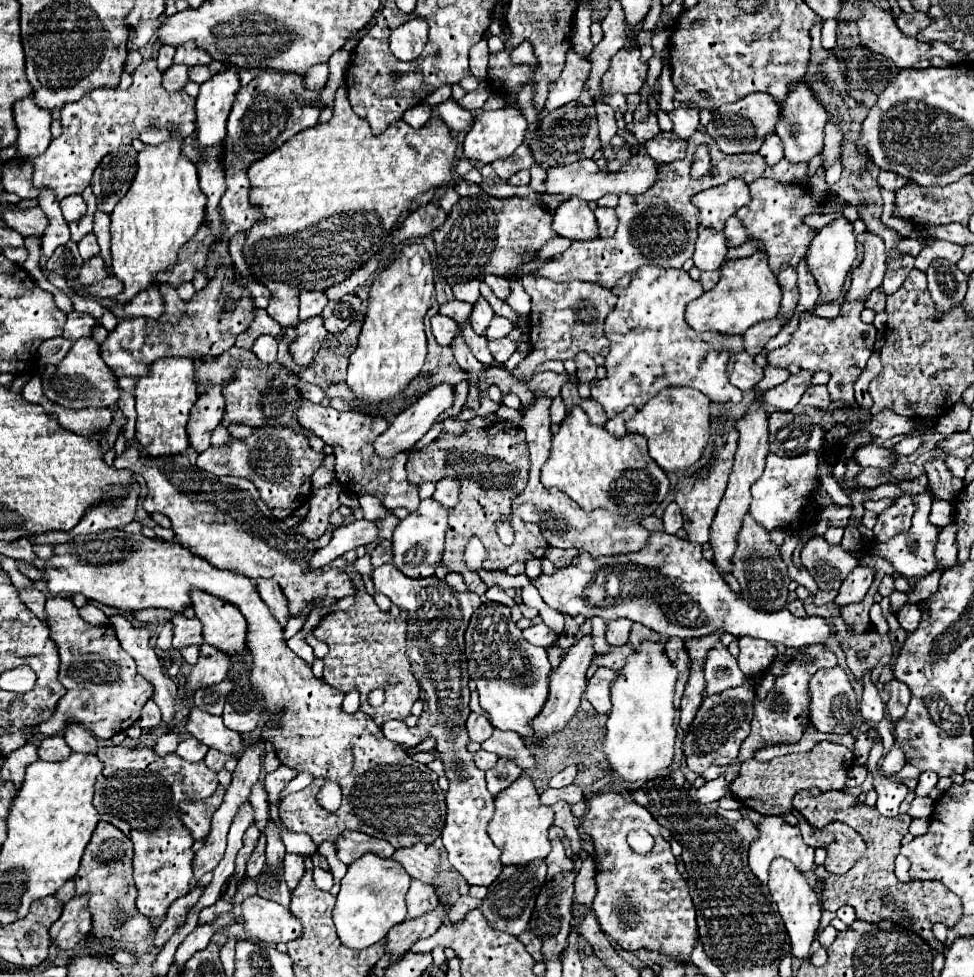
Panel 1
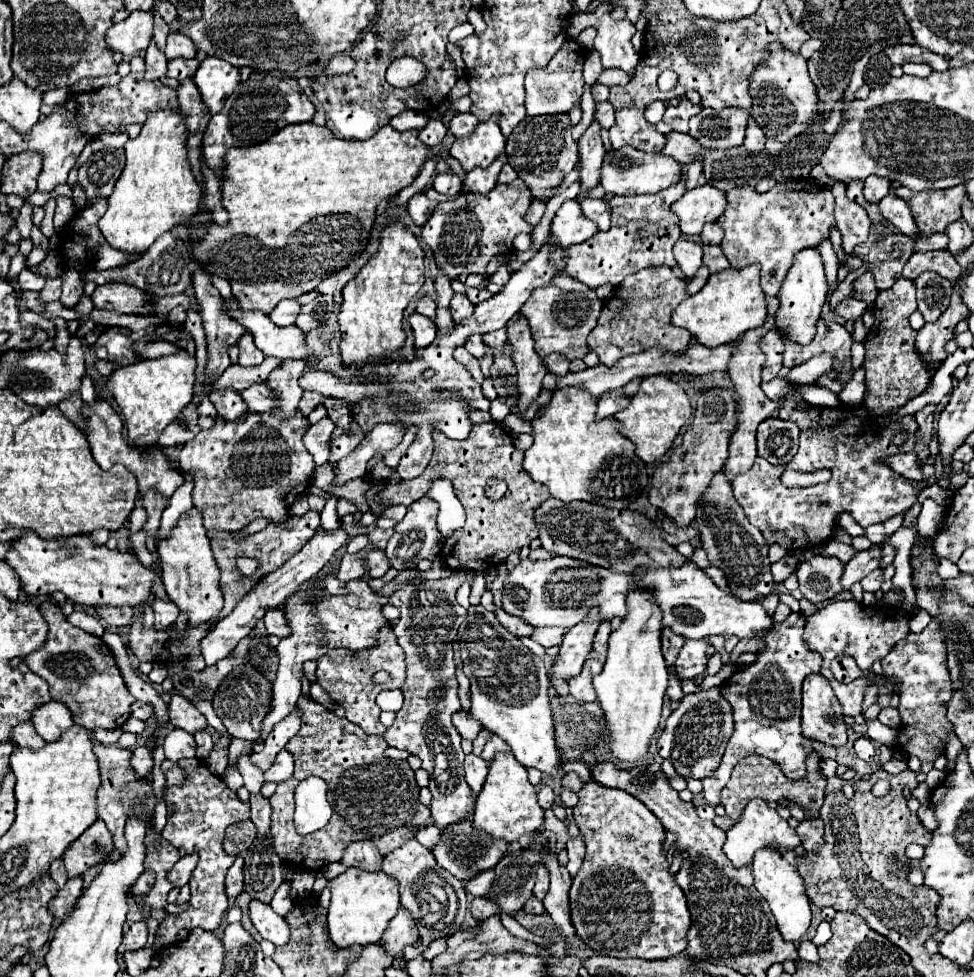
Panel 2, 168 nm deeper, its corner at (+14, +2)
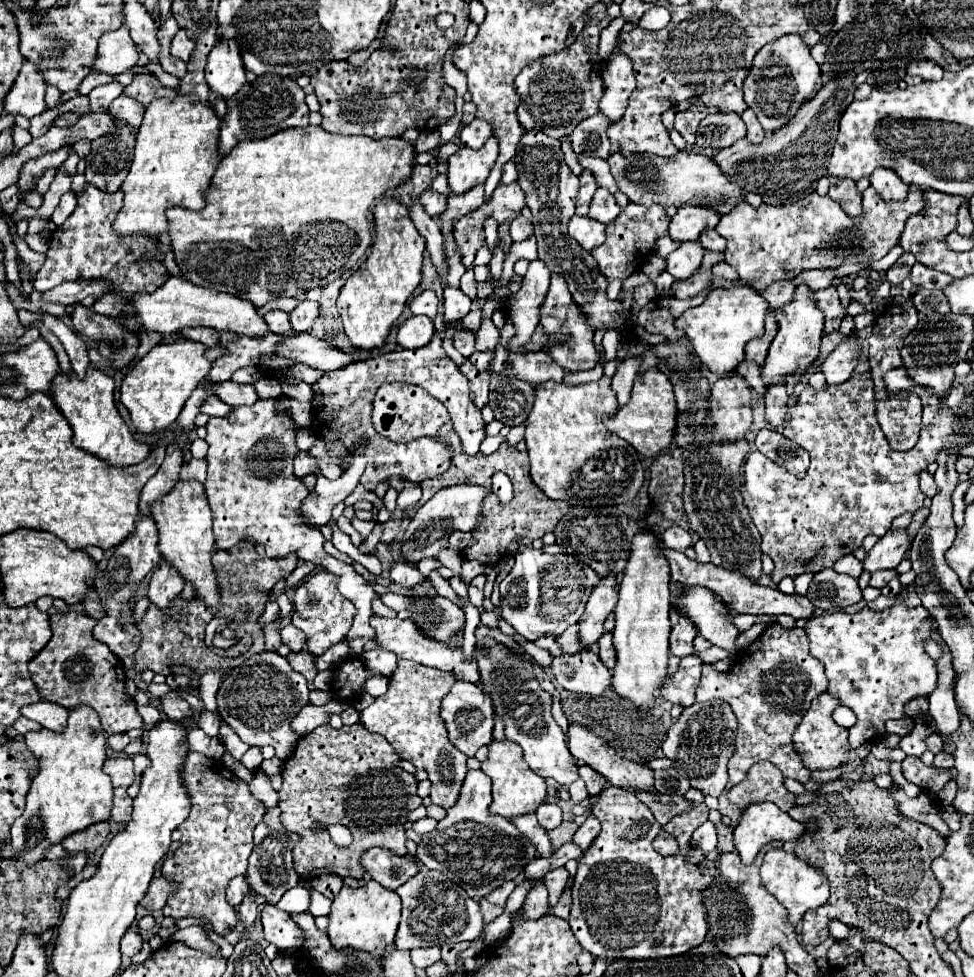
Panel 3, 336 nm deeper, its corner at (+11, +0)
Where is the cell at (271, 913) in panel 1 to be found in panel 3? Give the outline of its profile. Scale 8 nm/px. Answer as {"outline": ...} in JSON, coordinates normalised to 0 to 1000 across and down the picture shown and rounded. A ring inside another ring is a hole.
{"outline":[[[272,926],[268,932],[272,961],[286,971],[309,971],[313,967],[313,955],[299,941],[297,934],[284,930],[282,926]]]}

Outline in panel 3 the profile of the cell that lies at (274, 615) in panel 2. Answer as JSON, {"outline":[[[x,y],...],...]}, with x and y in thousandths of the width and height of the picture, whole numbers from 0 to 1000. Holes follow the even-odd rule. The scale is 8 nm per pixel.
{"outline":[[[299,638],[289,644],[289,654],[291,654],[291,658],[293,658],[301,668],[311,666],[311,664],[313,664],[313,658],[315,658],[313,648],[307,646],[305,642],[301,642]]]}

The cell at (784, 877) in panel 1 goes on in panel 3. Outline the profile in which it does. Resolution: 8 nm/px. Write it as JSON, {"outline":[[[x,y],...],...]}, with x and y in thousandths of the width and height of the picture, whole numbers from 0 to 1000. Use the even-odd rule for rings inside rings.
{"outline":[[[790,869],[787,871],[783,885],[781,885],[781,900],[787,908],[787,912],[792,916],[796,916],[796,920],[808,930],[810,943],[814,947],[818,947],[831,930],[839,930],[841,926],[845,926],[851,920],[849,898],[841,889],[833,887],[831,883],[822,881],[816,873],[810,873],[806,869]]]}

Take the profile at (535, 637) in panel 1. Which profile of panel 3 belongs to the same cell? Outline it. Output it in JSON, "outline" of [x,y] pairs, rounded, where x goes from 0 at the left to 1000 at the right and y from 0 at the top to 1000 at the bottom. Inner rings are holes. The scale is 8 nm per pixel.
{"outline":[[[592,640],[584,642],[578,650],[574,650],[572,658],[578,662],[580,668],[592,668],[592,666],[601,664],[601,660],[594,656],[594,642]]]}

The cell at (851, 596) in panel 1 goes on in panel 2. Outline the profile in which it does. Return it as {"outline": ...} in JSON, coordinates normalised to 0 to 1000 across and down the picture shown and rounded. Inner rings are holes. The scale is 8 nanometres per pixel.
{"outline":[[[895,560],[891,564],[883,564],[879,566],[869,578],[867,578],[867,586],[862,591],[862,599],[873,605],[873,601],[879,595],[885,595],[893,584],[897,584],[901,580],[901,572],[903,572],[903,560]]]}

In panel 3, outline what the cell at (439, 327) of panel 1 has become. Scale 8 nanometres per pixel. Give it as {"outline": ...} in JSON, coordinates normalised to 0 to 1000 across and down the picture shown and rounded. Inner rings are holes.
{"outline":[[[420,324],[408,335],[408,351],[414,357],[430,357],[443,349],[445,341],[445,329],[436,324]]]}

